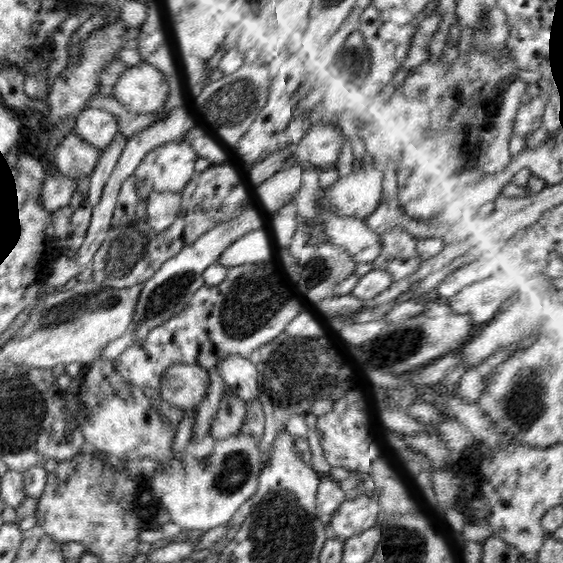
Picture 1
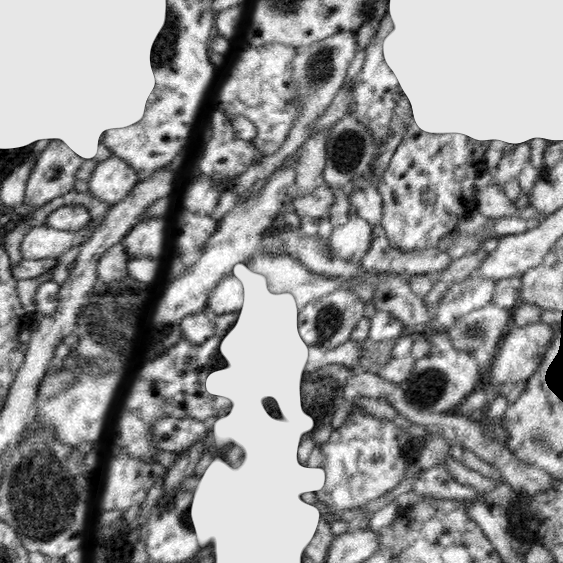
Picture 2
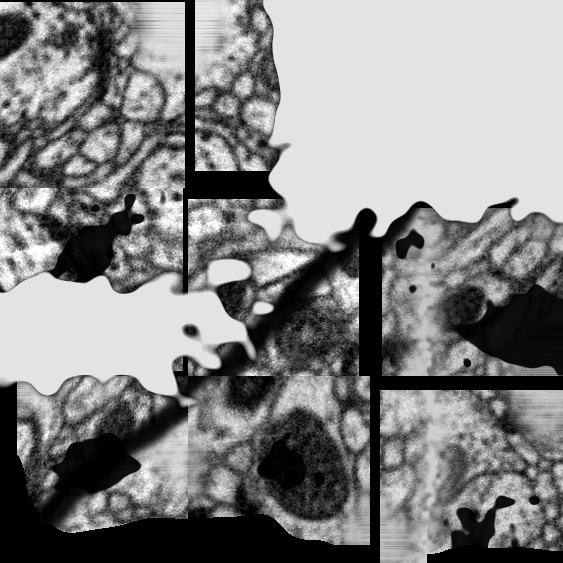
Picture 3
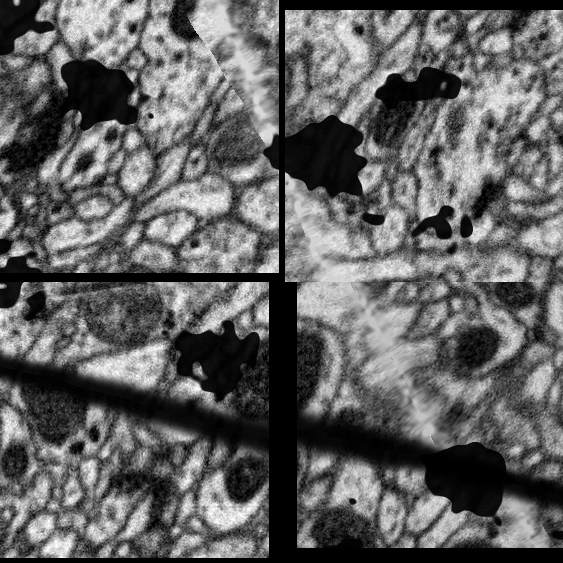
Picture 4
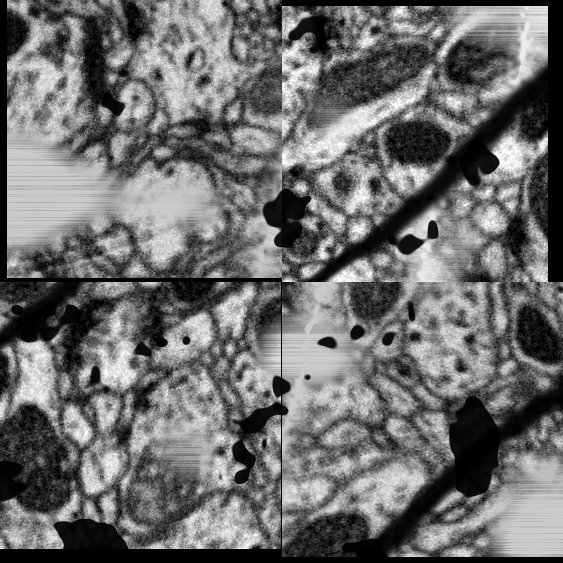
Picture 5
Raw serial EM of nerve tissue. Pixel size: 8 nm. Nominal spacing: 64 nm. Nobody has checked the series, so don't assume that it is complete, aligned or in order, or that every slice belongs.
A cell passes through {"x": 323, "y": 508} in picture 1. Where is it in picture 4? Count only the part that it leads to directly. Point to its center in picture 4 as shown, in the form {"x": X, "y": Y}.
{"x": 392, "y": 517}

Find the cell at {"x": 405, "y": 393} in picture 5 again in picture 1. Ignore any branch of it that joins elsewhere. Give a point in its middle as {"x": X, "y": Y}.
{"x": 384, "y": 143}

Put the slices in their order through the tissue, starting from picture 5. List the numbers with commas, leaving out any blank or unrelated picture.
5, 3, 1, 2, 4

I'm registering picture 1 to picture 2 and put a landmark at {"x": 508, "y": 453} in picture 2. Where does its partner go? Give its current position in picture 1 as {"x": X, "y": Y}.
{"x": 486, "y": 413}

